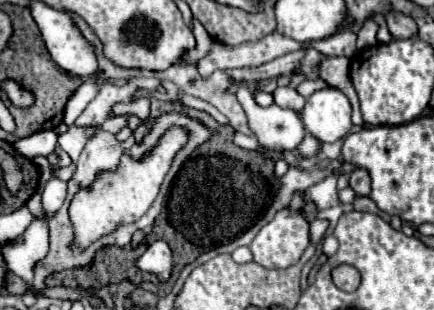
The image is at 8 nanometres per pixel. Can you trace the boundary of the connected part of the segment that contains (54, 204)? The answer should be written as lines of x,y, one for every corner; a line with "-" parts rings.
48,179
44,189
42,189
42,209
44,209
44,219
48,221
56,211
62,207
66,199
66,181
62,179

